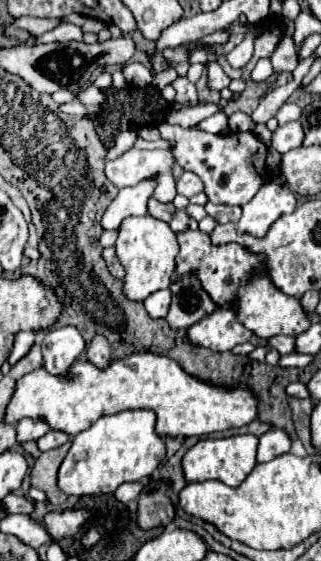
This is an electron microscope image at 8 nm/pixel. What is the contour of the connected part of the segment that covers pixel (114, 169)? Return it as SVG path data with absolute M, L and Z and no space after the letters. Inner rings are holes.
M128 150L116 160L106 162L108 180L118 186L134 186L144 178L156 176L158 186L154 190L154 198L160 202L172 202L176 196L176 184L172 178L174 158L168 150Z

